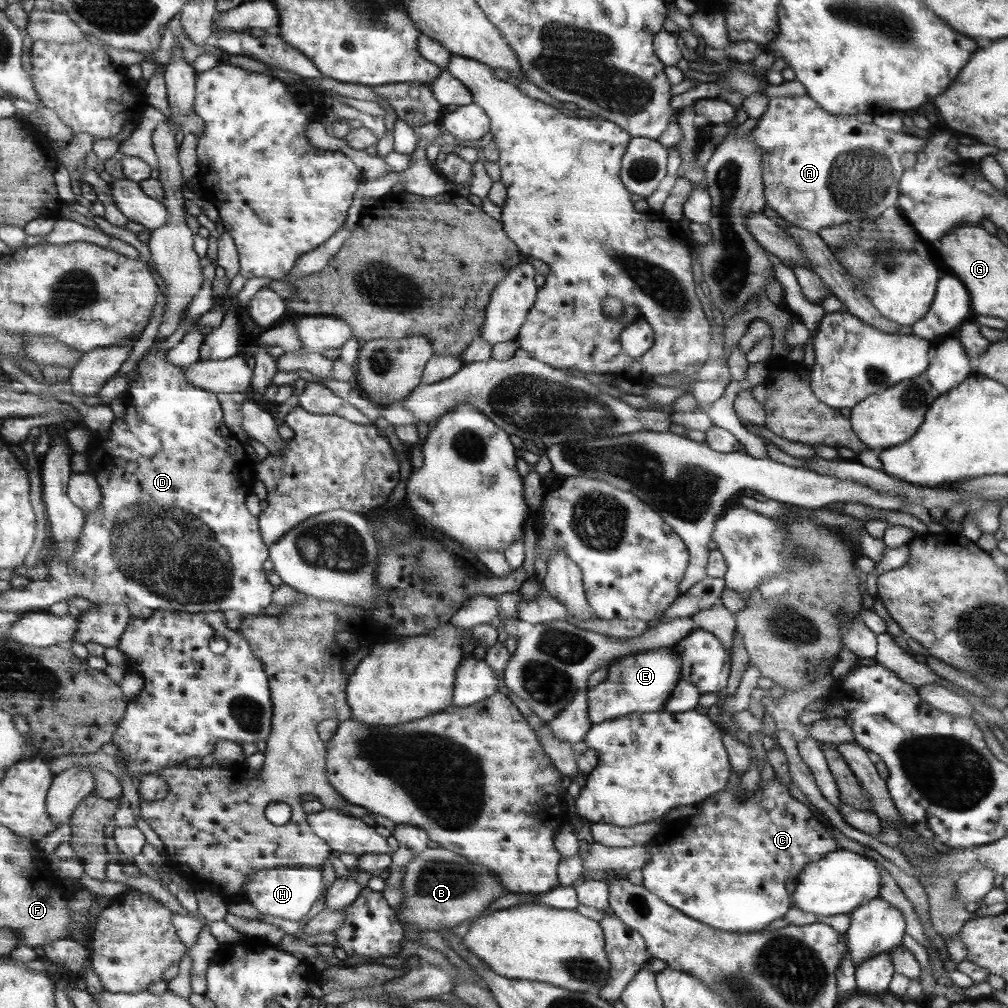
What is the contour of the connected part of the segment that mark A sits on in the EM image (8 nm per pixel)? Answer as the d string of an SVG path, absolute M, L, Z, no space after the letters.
M811 97L768 98L765 112L749 132L759 151L762 166L762 186L766 207L785 222L790 222L807 232L817 233L820 228L833 227L845 222L879 217L889 207L897 207L901 191L898 188L902 176L903 153L919 153L927 142L902 130L892 132L863 123L853 115L831 114L824 111Z

